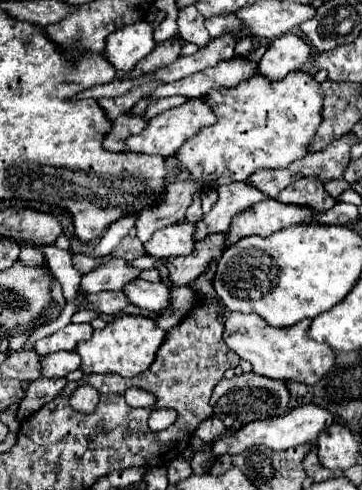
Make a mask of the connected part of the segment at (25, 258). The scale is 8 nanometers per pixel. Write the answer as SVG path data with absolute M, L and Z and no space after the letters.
M24 247L20 251L20 261L26 263L28 267L36 267L36 265L44 265L44 255L40 249L34 247Z

